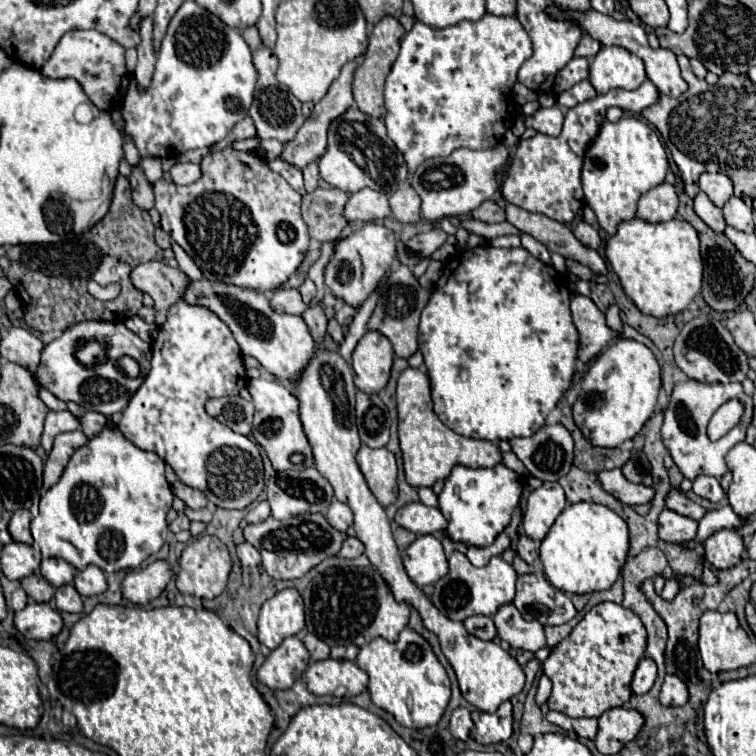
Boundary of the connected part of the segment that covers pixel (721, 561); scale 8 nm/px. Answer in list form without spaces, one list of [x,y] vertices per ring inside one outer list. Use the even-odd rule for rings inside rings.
[[[729,530],[713,532],[713,536],[709,536],[703,542],[703,548],[705,548],[707,562],[717,570],[735,566],[745,552],[743,538],[737,532],[729,532]]]

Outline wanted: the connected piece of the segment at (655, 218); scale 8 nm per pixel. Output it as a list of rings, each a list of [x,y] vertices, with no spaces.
[[[663,182],[641,196],[637,206],[637,218],[649,220],[649,222],[667,222],[675,218],[677,206],[679,206],[679,198],[675,188]]]

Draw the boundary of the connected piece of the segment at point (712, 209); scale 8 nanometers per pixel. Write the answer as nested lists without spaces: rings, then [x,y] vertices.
[[[699,192],[695,196],[695,214],[715,232],[723,232],[725,230],[725,218],[723,212],[705,196],[705,192]]]

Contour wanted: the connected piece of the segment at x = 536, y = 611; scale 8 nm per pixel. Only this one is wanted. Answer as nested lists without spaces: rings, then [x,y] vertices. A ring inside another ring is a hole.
[[[543,574],[519,576],[513,604],[525,620],[537,620],[543,626],[565,624],[575,616],[569,596],[551,586]]]

